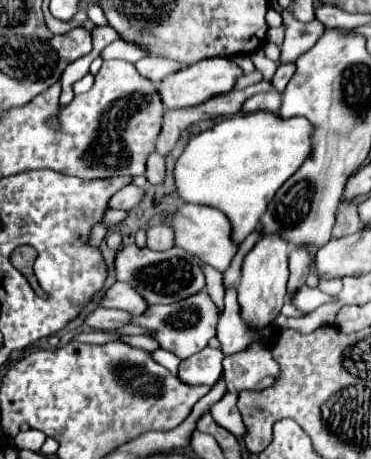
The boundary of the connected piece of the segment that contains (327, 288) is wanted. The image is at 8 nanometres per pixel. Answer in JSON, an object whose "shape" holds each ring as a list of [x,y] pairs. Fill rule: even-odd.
{"shape":[[[321,280],[321,282],[319,282],[319,290],[325,292],[325,294],[331,294],[331,296],[339,294],[341,288],[343,288],[341,280]]]}

